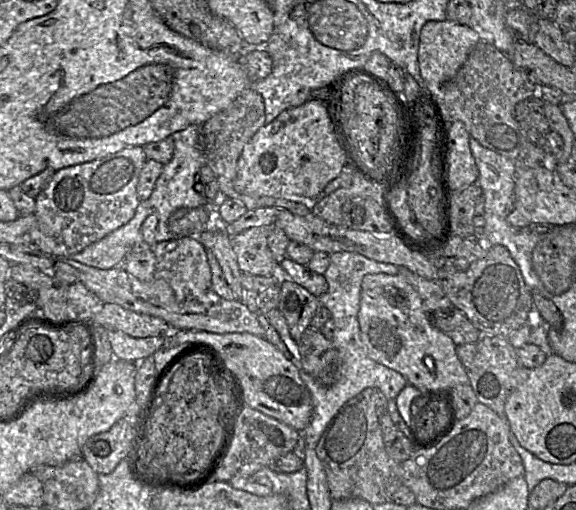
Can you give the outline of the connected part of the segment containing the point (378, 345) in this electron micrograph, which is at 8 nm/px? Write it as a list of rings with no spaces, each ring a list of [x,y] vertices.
[[[368,274],[363,278],[358,322],[368,356],[375,362],[400,373],[409,385],[420,392],[431,393],[440,390],[451,392],[451,389],[457,385],[469,384],[467,368],[462,365],[456,354],[455,343],[430,323],[420,297],[398,274]]]

